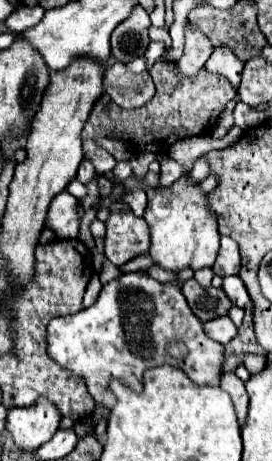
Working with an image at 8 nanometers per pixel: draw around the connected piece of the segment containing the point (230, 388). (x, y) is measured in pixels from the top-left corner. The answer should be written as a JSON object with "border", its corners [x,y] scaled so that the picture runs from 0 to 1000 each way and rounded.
{"border":[[[824,809],[816,822],[809,822],[809,839],[853,861],[875,918],[890,922],[904,913],[904,892],[912,892],[912,857],[904,857],[904,844],[897,844],[897,826],[875,822],[868,809]]]}

